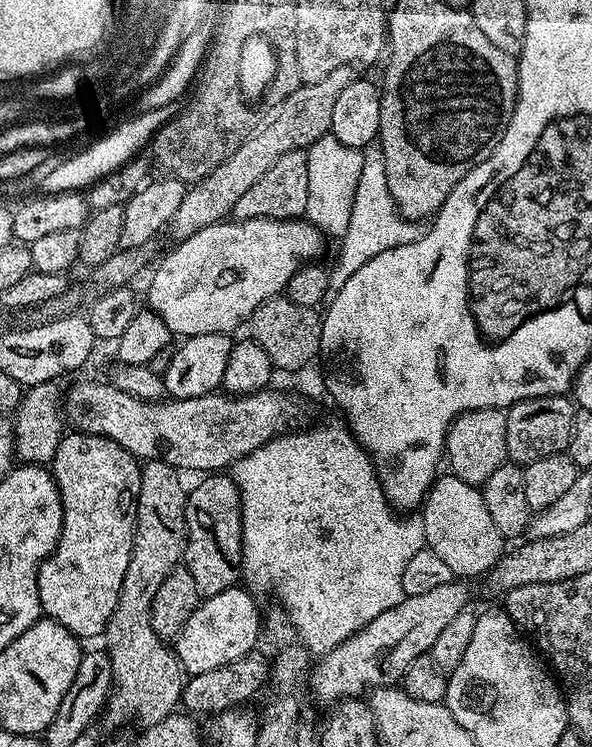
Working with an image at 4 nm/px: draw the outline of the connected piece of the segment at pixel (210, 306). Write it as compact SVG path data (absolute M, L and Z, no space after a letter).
M250 218L249 220L225 219L219 224L211 224L190 238L179 241L173 252L164 256L164 261L156 268L152 281L148 284L147 307L166 322L173 337L184 338L189 334L235 333L235 328L243 325L272 296L287 289L294 270L304 264L321 259L326 236L307 219L271 220L270 218Z

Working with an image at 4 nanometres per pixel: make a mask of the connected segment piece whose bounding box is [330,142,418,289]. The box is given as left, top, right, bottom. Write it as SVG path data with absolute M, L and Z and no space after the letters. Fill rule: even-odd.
M379 143L369 144L363 153L362 174L358 178L358 190L354 190L354 206L350 210L350 226L346 226L344 236L339 237L340 253L336 256L336 265L330 268L333 289L342 287L358 266L366 266L366 262L382 254L382 250L406 246L418 238L417 225L398 210L390 194L390 186L386 186L386 166Z

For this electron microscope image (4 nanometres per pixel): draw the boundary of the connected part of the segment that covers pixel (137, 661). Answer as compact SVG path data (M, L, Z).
M149 460L140 469L140 489L138 490L138 498L136 499L136 532L132 535L132 553L130 554L130 562L126 566L126 578L122 578L122 590L118 594L118 602L114 606L114 614L110 614L108 626L102 633L102 640L105 640L106 651L110 658L110 666L112 667L112 691L108 694L108 703L102 713L102 720L105 720L112 728L120 728L123 724L128 724L131 720L137 720L140 726L147 726L154 722L162 722L162 718L173 715L181 707L182 697L184 694L184 681L186 673L180 666L180 659L176 657L175 651L166 645L165 637L154 634L154 626L150 624L150 610L154 602L154 594L158 594L158 586L162 586L162 582L166 582L166 574L170 574L184 559L184 543L186 542L186 484L180 481L181 473L177 469L172 468L166 462L161 460Z

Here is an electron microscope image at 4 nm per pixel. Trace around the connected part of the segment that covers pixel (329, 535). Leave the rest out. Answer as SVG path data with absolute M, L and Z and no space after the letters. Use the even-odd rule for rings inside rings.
M320 424L317 428L310 427L294 432L285 432L284 435L275 436L270 442L258 446L258 450L246 454L232 465L230 475L240 495L243 579L246 581L247 587L257 593L276 592L277 598L281 600L277 601L294 622L302 643L307 646L313 657L319 658L330 650L334 650L342 642L346 642L346 638L350 638L370 622L374 622L374 618L378 618L378 614L386 614L386 610L398 606L398 602L404 600L402 573L406 570L410 558L414 558L414 554L425 551L426 545L424 542L423 515L408 514L405 515L408 516L405 520L399 520L396 517L399 515L388 503L386 494L380 485L376 467L372 465L372 459L368 457L368 451L356 441L355 436L348 431L347 427L339 426L340 428L335 428L332 424Z

